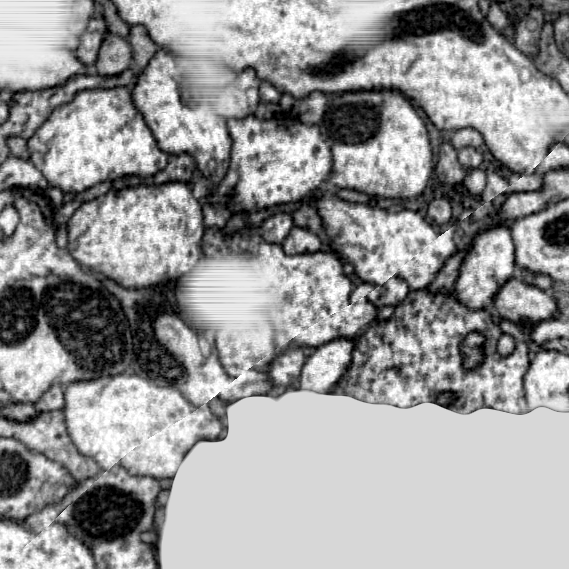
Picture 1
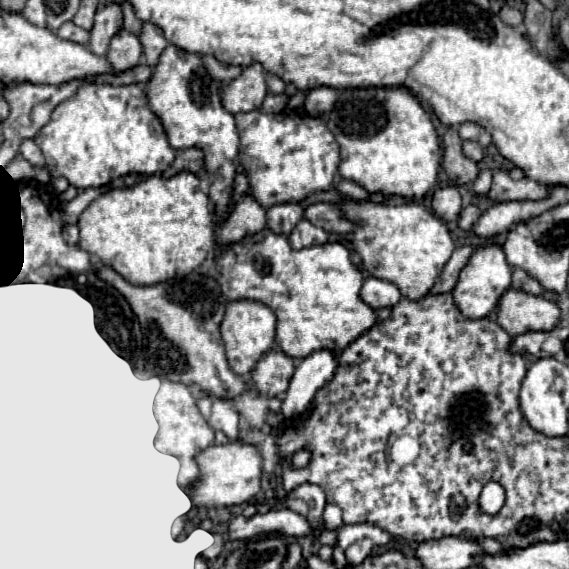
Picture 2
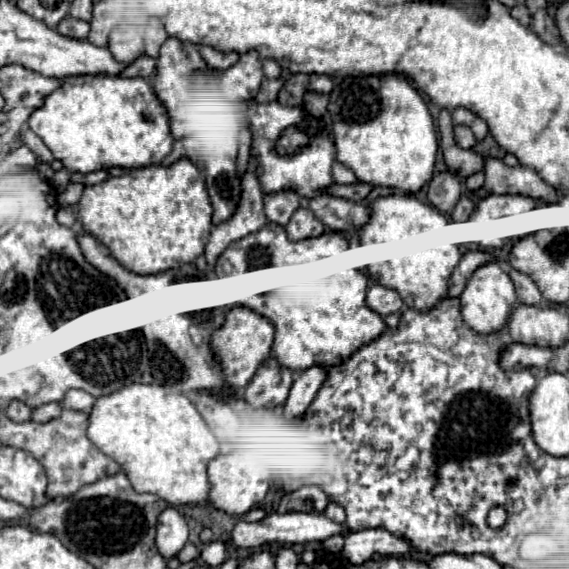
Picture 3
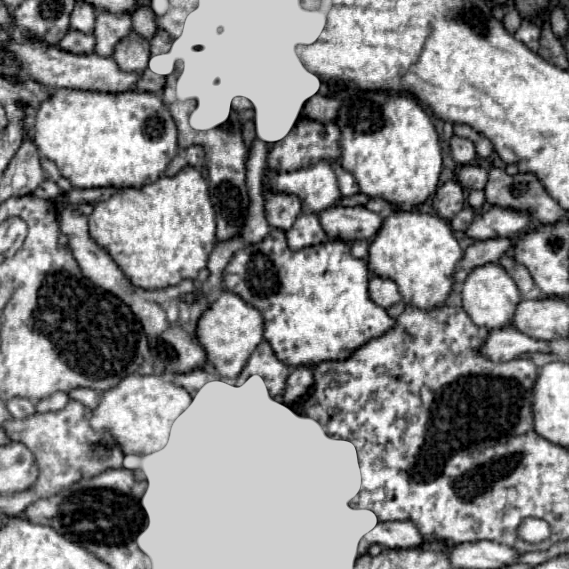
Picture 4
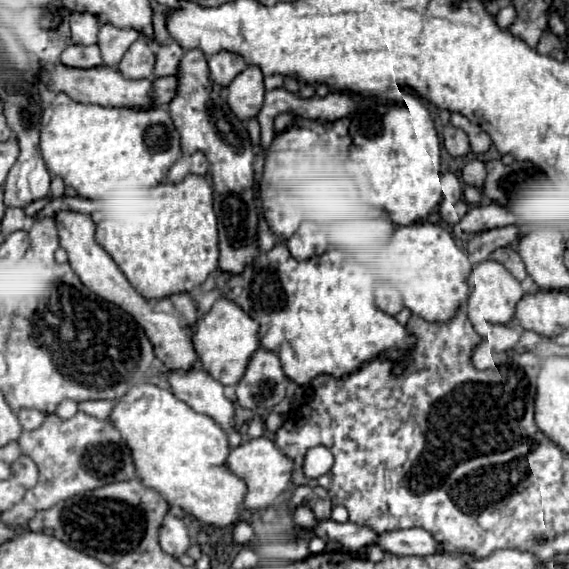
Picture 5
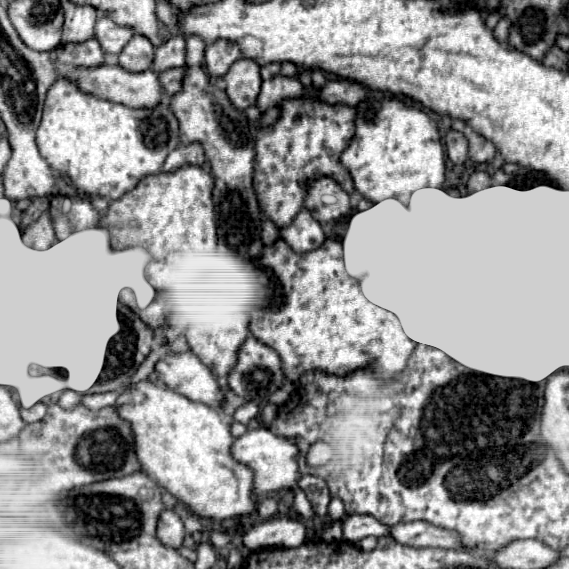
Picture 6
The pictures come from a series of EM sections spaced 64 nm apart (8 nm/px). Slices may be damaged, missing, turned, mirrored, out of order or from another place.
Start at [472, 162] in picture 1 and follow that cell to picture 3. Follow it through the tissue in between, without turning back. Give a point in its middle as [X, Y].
[464, 136]

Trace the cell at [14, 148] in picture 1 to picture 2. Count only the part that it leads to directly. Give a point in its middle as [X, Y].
[29, 149]

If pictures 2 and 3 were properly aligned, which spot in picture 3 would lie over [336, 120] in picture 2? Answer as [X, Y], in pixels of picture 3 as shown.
[332, 108]

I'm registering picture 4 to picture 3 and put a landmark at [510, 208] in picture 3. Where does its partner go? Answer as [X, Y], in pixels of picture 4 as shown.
[513, 217]

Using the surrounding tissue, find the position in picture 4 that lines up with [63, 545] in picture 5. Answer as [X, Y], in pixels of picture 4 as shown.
[60, 537]

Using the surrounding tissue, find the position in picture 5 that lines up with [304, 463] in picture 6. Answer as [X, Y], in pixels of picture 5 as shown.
[307, 471]

